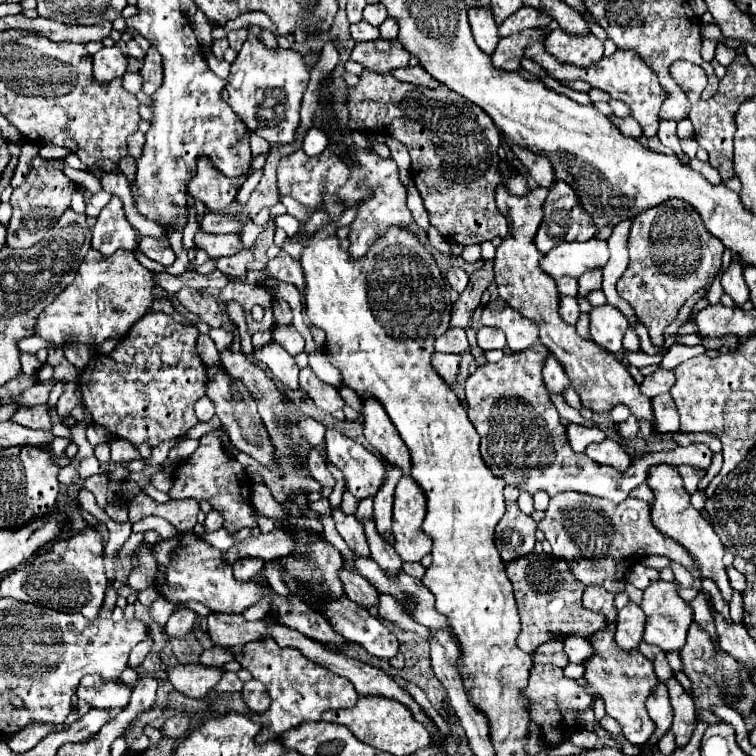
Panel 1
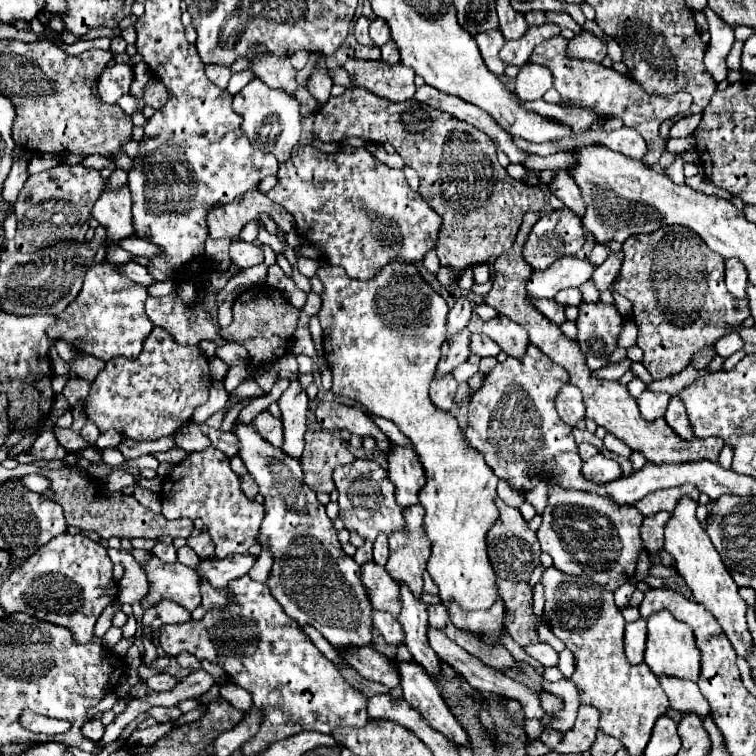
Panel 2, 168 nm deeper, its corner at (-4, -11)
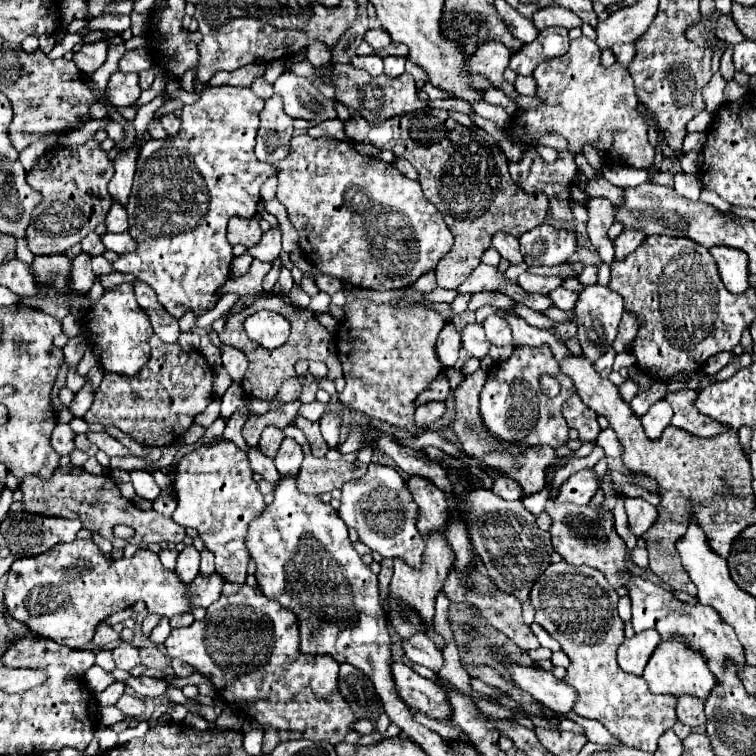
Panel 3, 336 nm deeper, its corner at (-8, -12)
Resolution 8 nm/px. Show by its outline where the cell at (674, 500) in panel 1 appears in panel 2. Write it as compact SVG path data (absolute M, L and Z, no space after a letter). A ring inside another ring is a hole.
M681 497L677 501L675 511L671 513L671 519L665 525L665 549L673 555L675 567L679 575L685 579L687 587L693 591L693 597L697 603L701 603L707 611L711 611L719 623L719 627L725 631L729 641L733 643L737 655L745 657L751 651L751 633L745 623L745 609L747 603L739 597L737 585L731 579L727 567L721 561L721 555L715 551L711 539L707 539L705 527L695 517L697 503L691 497Z

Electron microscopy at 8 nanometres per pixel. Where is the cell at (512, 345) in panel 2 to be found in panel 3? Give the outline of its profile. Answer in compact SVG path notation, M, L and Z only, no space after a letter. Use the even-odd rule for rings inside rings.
M491 314L485 322L483 322L483 328L485 328L485 334L487 334L487 340L495 346L505 346L505 344L511 344L511 328L507 324L505 318L497 316L497 314Z

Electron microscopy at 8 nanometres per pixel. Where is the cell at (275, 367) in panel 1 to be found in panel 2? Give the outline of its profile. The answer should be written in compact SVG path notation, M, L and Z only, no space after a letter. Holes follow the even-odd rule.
M291 379L289 389L277 401L283 413L283 427L285 427L285 445L283 451L295 459L303 453L303 435L307 423L307 393L297 379Z

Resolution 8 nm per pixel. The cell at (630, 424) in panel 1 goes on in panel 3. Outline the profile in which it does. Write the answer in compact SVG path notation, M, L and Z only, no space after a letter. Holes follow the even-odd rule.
M605 428L599 432L599 438L597 438L597 444L605 450L607 456L613 456L613 458L619 458L621 456L621 444L615 436L615 432L611 428Z

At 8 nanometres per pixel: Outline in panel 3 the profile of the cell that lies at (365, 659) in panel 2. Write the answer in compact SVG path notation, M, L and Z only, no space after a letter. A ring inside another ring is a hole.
M393 664L393 680L399 696L411 710L427 714L433 720L451 720L451 704L447 694L431 680L421 678L405 664Z

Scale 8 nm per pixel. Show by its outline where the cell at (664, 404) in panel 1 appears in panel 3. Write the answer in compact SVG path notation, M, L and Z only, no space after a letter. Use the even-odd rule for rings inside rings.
M681 388L675 392L667 392L663 396L663 400L667 400L673 408L671 426L703 438L727 432L729 428L723 428L723 424L715 424L715 420L707 420L707 416L695 410L695 396L697 396L697 390L691 390L691 388Z

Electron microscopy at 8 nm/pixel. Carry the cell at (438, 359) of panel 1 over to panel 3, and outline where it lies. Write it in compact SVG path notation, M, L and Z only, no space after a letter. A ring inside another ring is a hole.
M429 402L425 406L419 406L415 410L415 426L429 426L433 422L437 422L441 416L445 414L445 404L443 402Z

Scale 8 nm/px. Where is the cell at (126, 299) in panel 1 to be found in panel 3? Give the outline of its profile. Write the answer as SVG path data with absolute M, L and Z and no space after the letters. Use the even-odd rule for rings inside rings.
M121 284L115 290L109 290L103 294L99 304L85 312L87 328L91 330L93 340L101 346L101 366L107 372L115 372L121 376L135 376L143 368L143 364L149 360L149 344L147 338L153 334L151 322L143 308L135 300L133 284Z

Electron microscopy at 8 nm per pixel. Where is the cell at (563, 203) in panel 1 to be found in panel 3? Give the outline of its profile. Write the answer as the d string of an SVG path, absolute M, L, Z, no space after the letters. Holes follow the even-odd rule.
M541 224L539 228L519 236L519 250L527 266L557 266L567 262L575 252L575 234Z

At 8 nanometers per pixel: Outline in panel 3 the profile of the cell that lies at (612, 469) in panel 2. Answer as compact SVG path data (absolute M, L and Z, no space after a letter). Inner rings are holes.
M581 470L563 482L563 488L559 488L557 492L557 500L585 506L591 502L595 492L597 492L597 474L593 470Z

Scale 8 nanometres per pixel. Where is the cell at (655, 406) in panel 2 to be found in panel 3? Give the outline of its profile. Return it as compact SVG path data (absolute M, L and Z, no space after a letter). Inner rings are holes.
M659 400L657 404L653 404L647 414L641 418L641 424L643 424L643 430L645 434L651 438L651 440L657 440L663 430L669 426L669 420L671 420L671 406L665 402L665 400Z

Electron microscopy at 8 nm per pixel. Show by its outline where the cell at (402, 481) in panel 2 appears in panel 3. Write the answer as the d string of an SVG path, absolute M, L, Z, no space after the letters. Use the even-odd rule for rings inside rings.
M411 476L407 480L407 488L419 506L417 528L421 532L421 536L427 538L431 532L445 530L447 516L451 514L447 494L443 490L435 488L429 480L423 480L419 476Z

